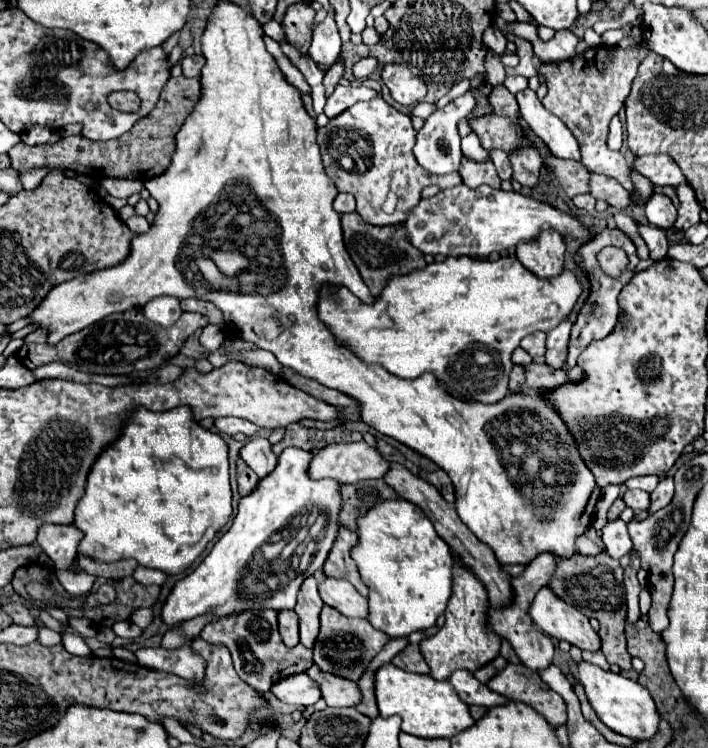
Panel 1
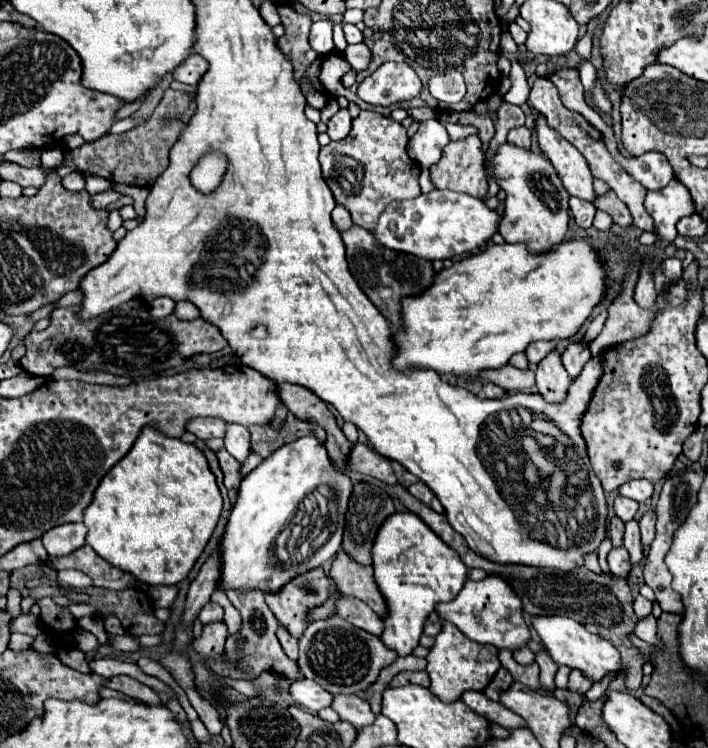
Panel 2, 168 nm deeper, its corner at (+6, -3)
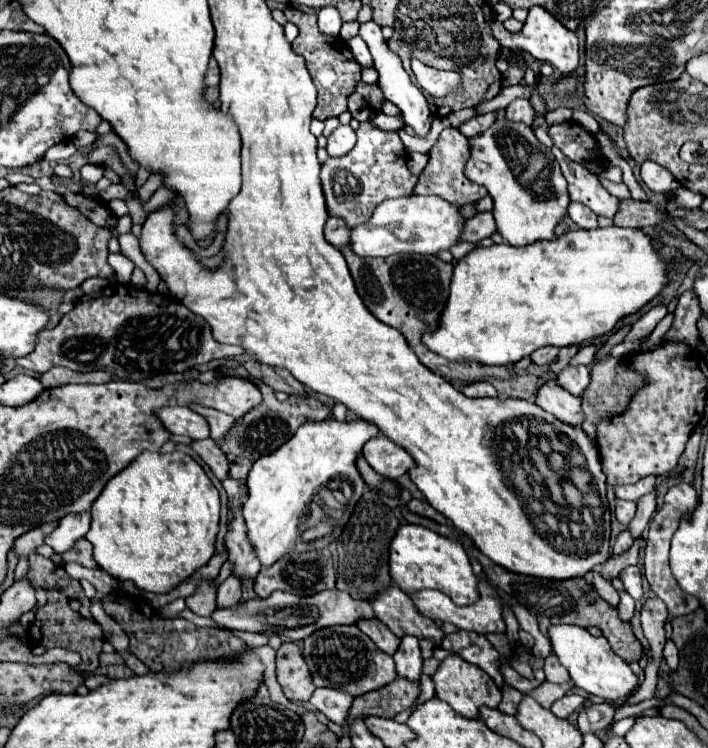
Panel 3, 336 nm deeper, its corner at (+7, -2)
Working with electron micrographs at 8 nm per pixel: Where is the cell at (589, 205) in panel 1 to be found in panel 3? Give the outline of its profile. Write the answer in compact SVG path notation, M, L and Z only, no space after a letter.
M571 203L569 209L567 209L569 217L581 227L581 229L595 229L597 227L597 215L585 207L585 205L577 205L577 203Z

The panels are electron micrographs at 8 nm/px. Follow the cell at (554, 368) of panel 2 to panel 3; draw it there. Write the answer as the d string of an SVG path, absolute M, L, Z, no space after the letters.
M555 379L547 381L539 389L535 403L567 425L573 425L573 427L583 425L585 415L583 415L583 409L581 409L581 399L573 397L571 393L565 393L565 389L561 389Z

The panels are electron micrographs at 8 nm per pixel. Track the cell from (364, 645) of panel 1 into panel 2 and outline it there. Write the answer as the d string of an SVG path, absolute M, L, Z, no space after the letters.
M330 616L308 624L300 638L298 666L306 678L318 682L332 694L360 694L376 680L378 670L394 662L394 658L398 658L398 654L386 648L378 636L356 628L338 616Z

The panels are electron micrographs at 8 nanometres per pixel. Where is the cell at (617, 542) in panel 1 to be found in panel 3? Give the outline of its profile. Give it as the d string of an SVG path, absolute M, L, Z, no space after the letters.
M631 565L627 569L621 571L619 577L627 589L627 593L635 599L635 601L643 601L643 577L641 577L641 569L637 565Z

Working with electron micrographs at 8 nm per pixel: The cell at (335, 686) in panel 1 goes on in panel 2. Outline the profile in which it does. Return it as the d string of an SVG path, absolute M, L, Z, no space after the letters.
M336 694L330 708L336 710L342 720L350 722L358 730L362 726L368 726L370 722L374 722L374 714L370 710L370 704L356 694Z

